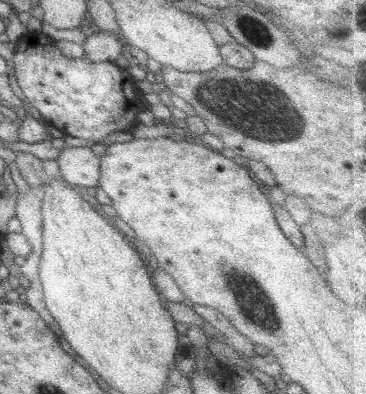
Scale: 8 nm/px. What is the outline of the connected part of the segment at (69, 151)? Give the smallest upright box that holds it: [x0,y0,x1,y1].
[56,146,100,186]

